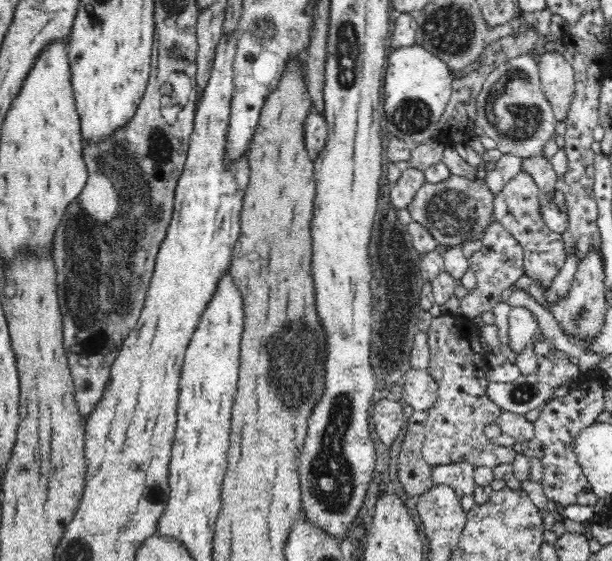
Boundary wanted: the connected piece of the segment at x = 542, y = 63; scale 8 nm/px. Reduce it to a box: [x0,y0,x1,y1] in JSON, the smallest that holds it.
[538,51,574,121]

